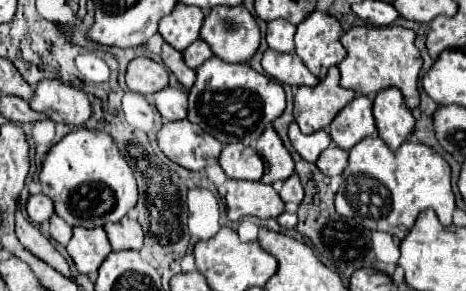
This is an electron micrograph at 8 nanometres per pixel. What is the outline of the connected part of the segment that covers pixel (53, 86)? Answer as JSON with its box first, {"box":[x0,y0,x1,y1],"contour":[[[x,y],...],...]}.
{"box":[30,79,92,125],"contour":[[[42,79],[34,89],[30,107],[48,119],[66,125],[84,125],[92,113],[84,91],[64,85],[58,79]]]}

